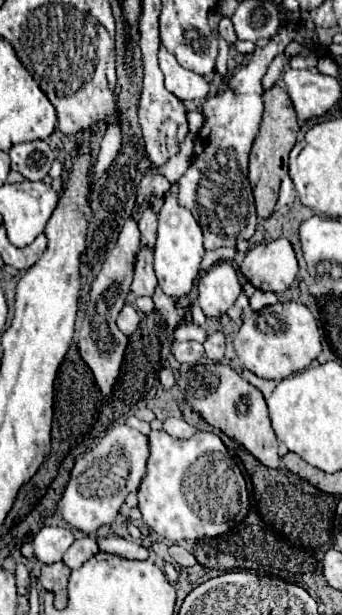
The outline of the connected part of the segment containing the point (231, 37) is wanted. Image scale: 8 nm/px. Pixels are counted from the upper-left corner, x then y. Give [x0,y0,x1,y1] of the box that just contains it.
[218,17,238,45]

